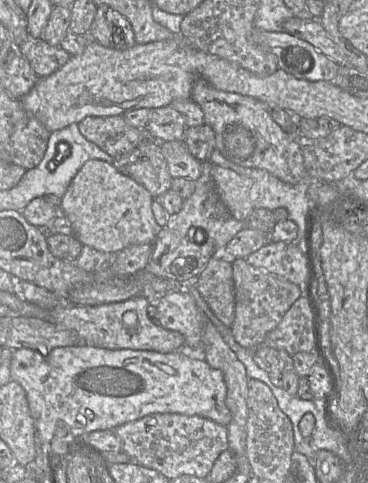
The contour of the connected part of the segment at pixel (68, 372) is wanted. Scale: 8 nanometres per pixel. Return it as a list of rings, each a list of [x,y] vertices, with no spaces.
[[[89,345],[58,347],[51,351],[21,348],[13,351],[10,371],[11,380],[18,382],[26,392],[30,412],[35,423],[38,443],[49,460],[52,460],[56,453],[61,452],[69,442],[77,442],[78,439],[84,437],[90,432],[98,430],[114,430],[120,425],[151,414],[177,413],[186,416],[200,416],[226,427],[232,419],[232,414],[226,406],[227,387],[222,372],[212,368],[206,361],[188,357],[182,351],[160,353],[155,351],[131,349],[109,350]]]

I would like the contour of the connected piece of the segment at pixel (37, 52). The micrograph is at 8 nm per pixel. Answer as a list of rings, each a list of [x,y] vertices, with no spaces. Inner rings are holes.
[[[28,36],[14,52],[25,58],[40,78],[58,71],[71,57],[59,46],[51,46],[32,36]]]

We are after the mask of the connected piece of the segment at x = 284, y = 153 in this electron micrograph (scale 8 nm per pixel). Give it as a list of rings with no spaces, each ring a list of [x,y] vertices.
[[[203,79],[194,82],[191,99],[202,109],[204,122],[214,131],[216,149],[226,159],[239,166],[266,170],[291,185],[306,177],[299,139],[290,131],[282,129],[261,101],[218,90]]]

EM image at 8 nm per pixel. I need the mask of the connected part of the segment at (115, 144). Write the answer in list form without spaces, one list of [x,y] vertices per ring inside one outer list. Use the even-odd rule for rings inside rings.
[[[90,116],[78,124],[80,133],[112,158],[126,154],[149,138],[146,128],[130,126],[123,116]]]

